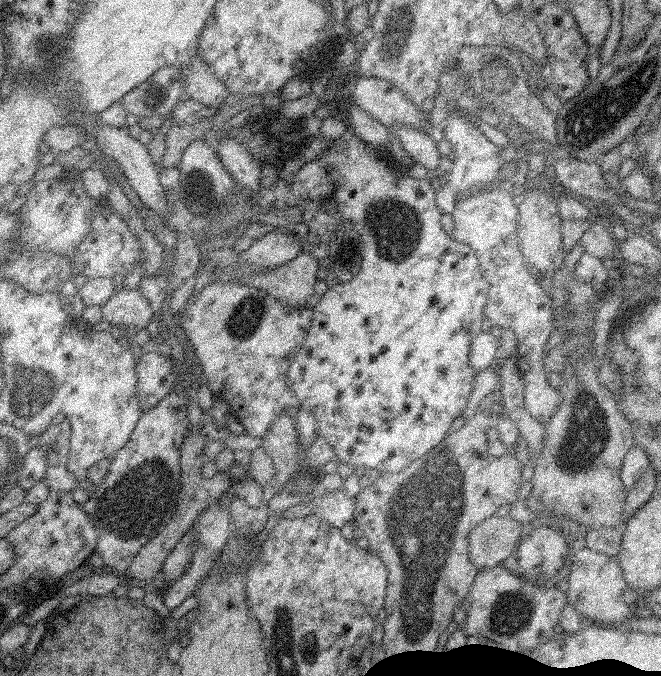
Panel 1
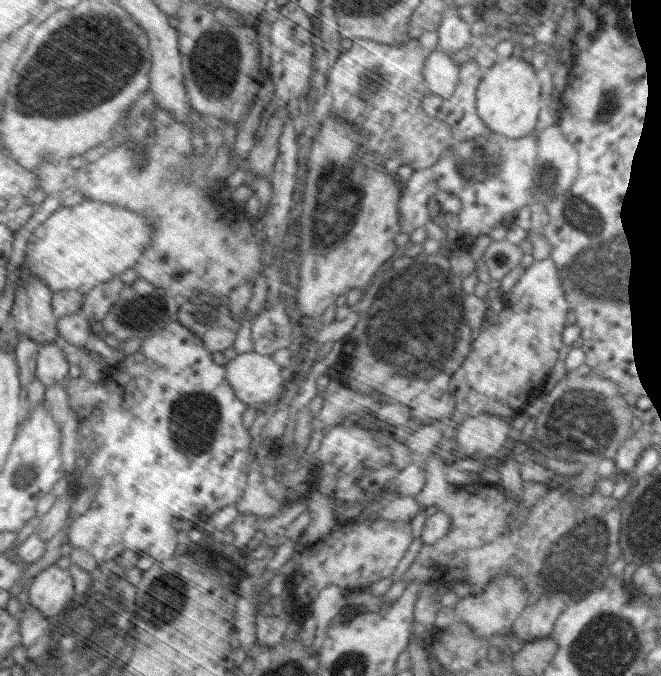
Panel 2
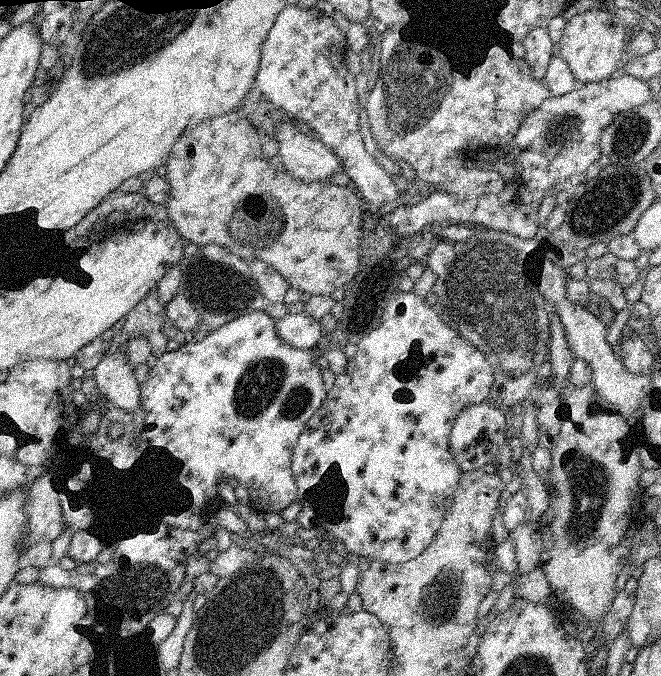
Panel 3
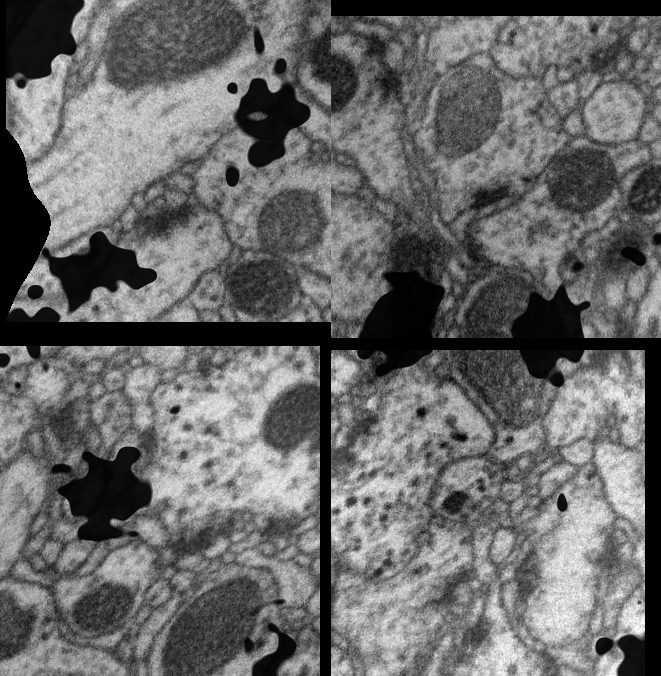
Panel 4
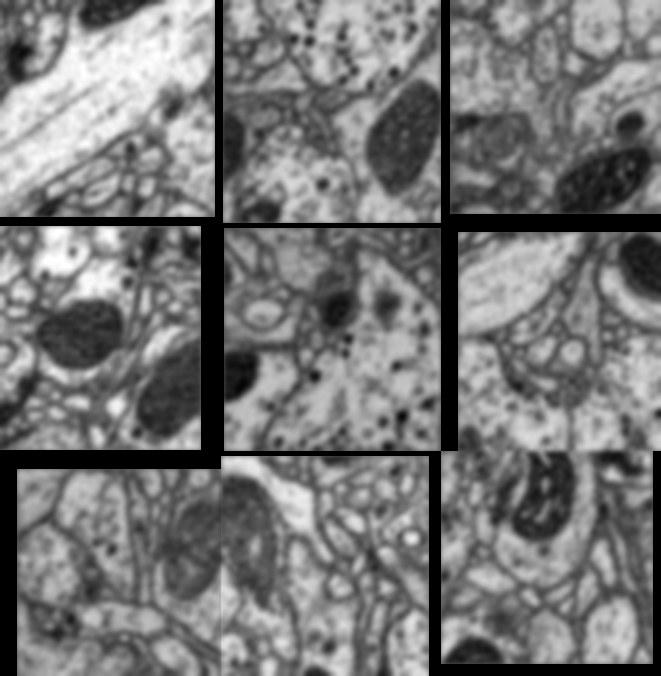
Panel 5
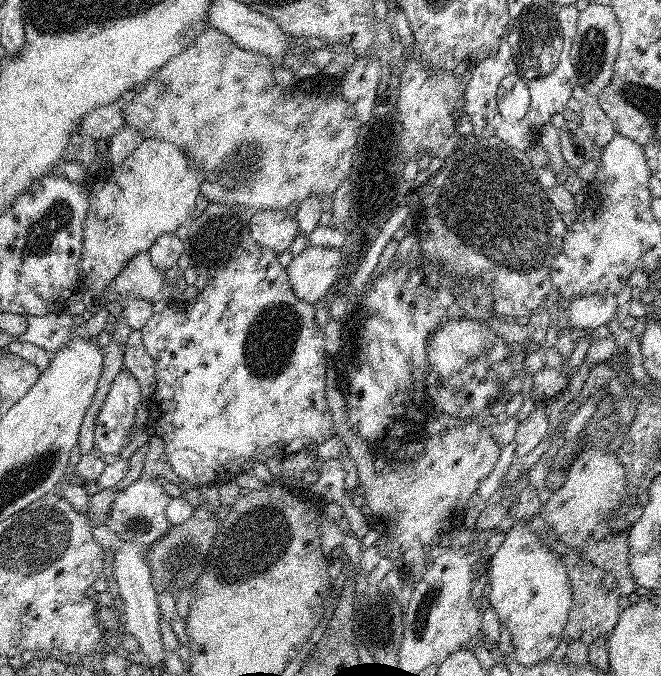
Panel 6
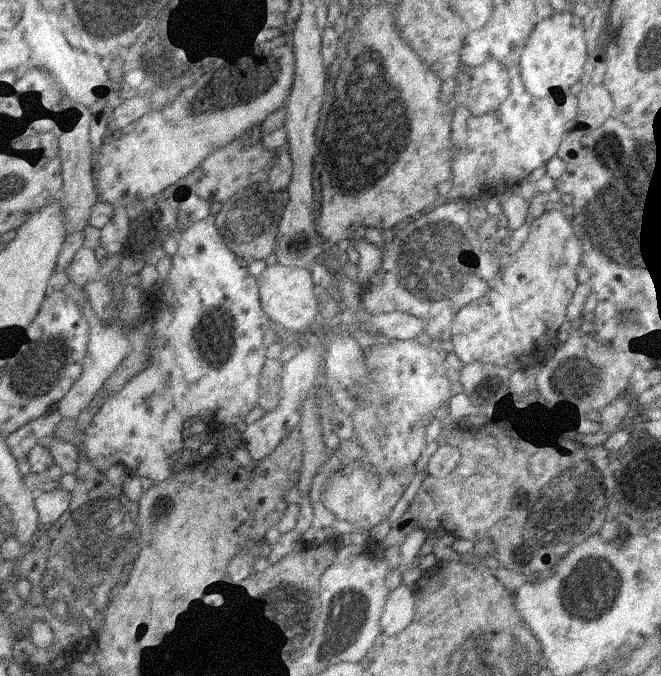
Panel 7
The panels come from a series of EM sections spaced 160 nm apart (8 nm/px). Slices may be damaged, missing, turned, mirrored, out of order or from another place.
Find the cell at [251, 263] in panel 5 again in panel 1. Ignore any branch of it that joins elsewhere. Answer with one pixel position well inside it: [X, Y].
[244, 167]

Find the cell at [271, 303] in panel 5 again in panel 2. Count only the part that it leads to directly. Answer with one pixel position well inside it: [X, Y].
[256, 379]

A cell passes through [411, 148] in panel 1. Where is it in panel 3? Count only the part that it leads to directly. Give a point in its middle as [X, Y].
[304, 71]

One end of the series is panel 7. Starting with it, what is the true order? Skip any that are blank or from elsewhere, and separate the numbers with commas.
7, 2, 6, 4, 3, 5, 1

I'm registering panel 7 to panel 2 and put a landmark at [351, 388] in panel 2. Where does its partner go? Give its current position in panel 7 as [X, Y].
[366, 309]

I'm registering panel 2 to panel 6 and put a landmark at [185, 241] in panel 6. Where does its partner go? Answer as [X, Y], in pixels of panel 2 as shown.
[96, 299]

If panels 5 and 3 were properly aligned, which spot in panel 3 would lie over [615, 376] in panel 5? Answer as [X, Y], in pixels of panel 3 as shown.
[182, 393]

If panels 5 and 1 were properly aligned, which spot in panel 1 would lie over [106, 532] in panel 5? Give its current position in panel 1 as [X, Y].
[310, 0]

